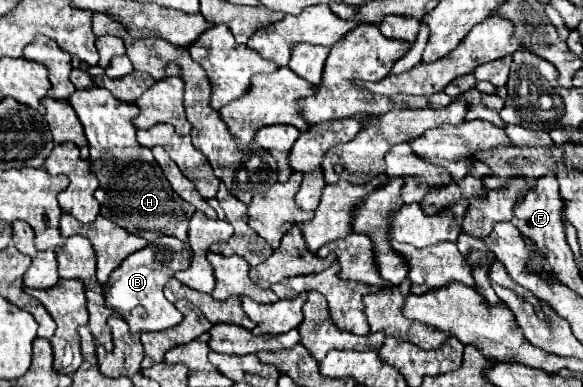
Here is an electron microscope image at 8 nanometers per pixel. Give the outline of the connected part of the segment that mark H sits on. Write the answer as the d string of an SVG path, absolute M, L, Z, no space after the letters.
M77 89L69 97L75 113L79 115L85 137L89 143L91 161L107 161L115 167L121 167L125 173L95 173L99 179L99 189L95 191L97 201L101 203L101 215L115 221L119 227L127 229L133 235L145 235L147 231L159 231L163 235L173 235L181 241L187 239L189 219L195 213L195 207L185 203L165 179L161 167L157 165L151 149L137 143L135 127L131 119L139 115L139 109L131 103L119 101L107 89Z

